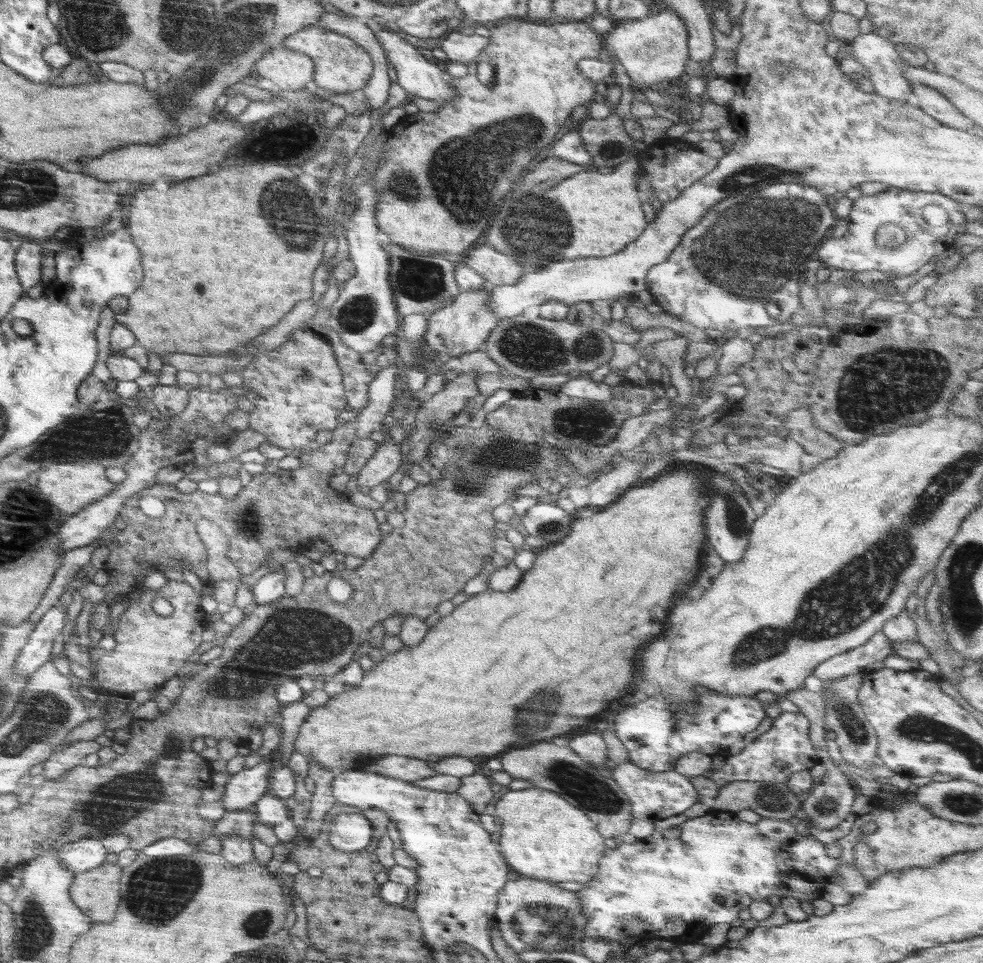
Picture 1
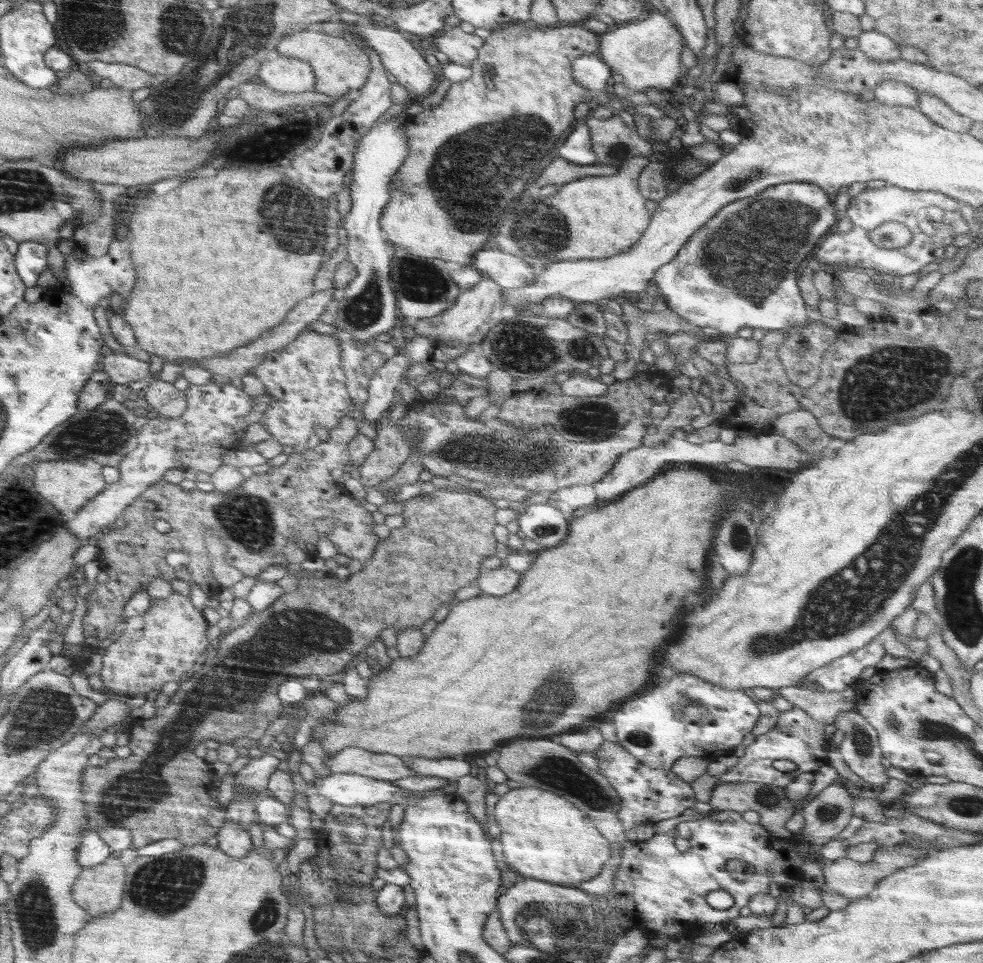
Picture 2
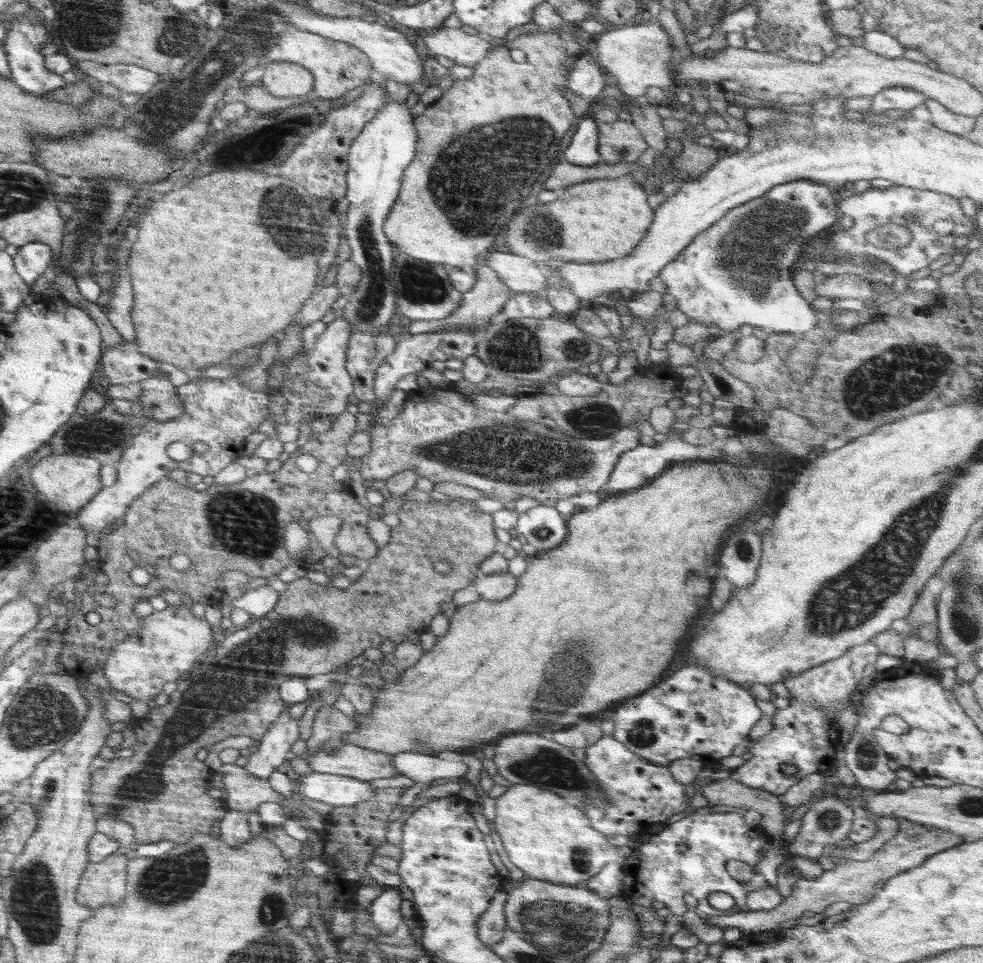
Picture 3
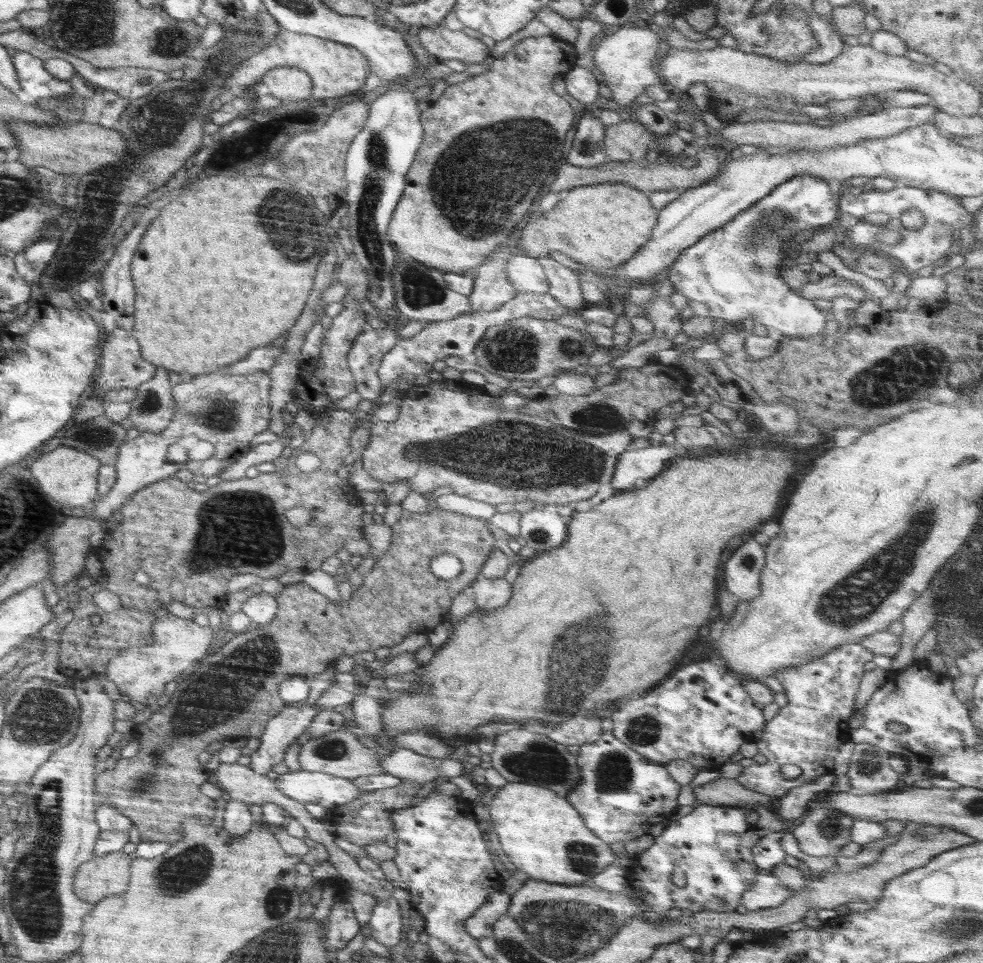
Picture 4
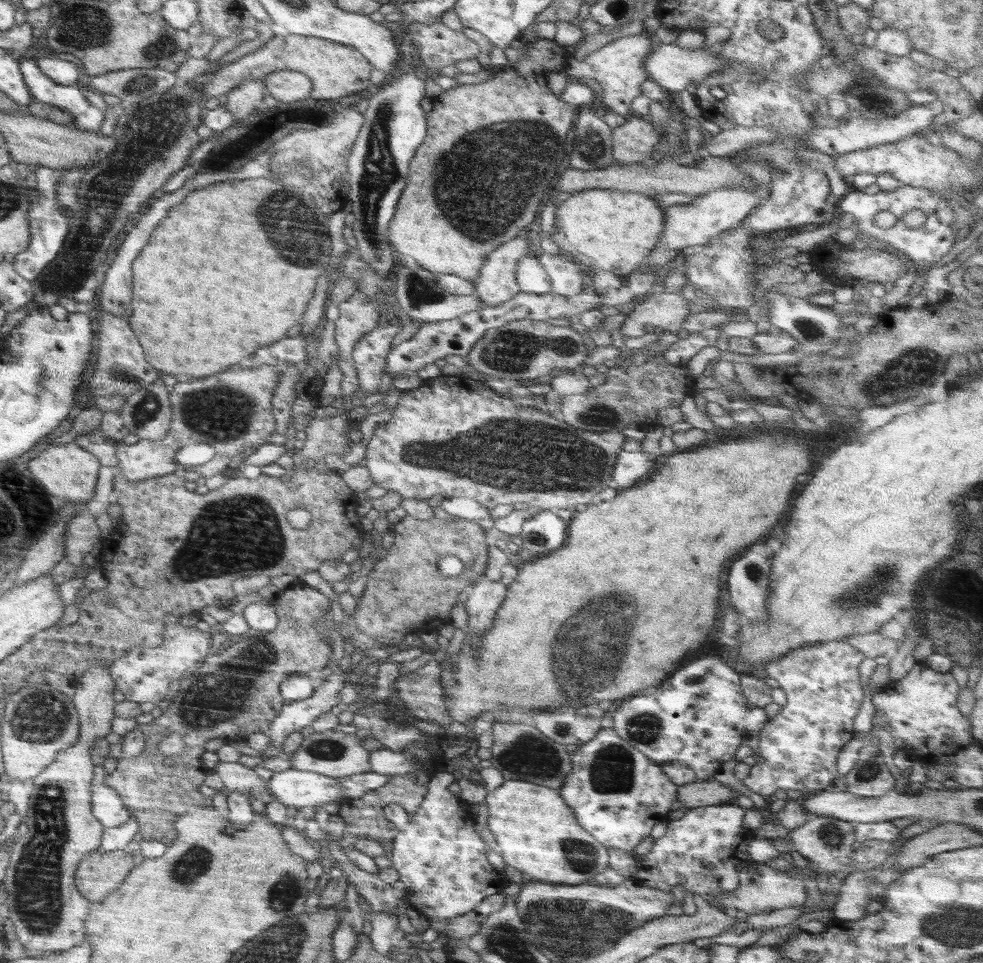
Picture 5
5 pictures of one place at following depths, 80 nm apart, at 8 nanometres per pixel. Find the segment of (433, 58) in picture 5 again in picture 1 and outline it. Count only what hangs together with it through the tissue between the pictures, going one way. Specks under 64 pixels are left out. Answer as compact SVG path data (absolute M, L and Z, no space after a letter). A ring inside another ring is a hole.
M460 29L449 30L443 36L443 41L439 48L448 55L448 61L464 65L475 61L476 56L479 56L480 52L490 44L488 37L476 33L466 35Z

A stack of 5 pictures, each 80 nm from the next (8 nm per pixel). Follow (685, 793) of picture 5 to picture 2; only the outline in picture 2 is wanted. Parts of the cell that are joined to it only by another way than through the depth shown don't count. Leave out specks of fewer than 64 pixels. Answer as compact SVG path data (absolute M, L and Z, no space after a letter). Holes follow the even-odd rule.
M731 782L719 783L711 792L710 805L713 809L720 811L736 811L744 813L747 810L754 810L761 816L761 825L767 828L778 838L788 838L794 834L786 829L786 822L789 818L799 811L799 805L790 800L785 793L784 788L778 788L763 782Z

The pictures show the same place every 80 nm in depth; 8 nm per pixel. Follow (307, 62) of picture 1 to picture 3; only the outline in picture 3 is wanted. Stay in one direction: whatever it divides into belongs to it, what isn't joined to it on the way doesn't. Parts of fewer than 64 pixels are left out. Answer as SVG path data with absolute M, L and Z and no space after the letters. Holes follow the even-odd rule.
M274 62L263 65L264 74L259 84L270 94L280 98L304 96L313 90L313 74L295 62Z

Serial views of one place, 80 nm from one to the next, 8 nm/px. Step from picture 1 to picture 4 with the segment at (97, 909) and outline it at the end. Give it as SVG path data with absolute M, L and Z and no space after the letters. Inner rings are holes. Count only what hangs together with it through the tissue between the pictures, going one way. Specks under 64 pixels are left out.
M129 850L93 856L80 868L75 878L75 894L95 906L104 898L127 893L133 857Z

